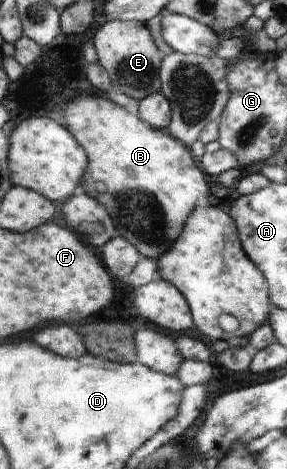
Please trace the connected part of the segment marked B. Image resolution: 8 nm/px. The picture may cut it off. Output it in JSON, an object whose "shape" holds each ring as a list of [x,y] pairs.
{"shape":[[[87,94],[73,98],[65,109],[65,115],[69,131],[81,139],[80,145],[88,155],[85,181],[80,187],[85,189],[86,195],[101,199],[112,223],[117,223],[117,231],[142,257],[161,258],[183,234],[199,197],[207,197],[209,193],[209,183],[189,153],[191,149],[183,147],[175,137],[165,135],[163,130],[143,123],[107,96]]]}

